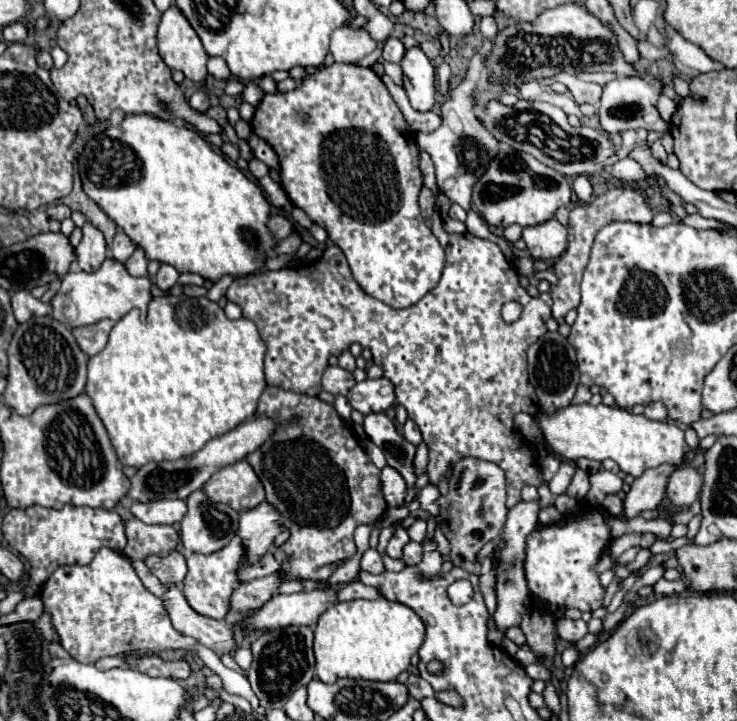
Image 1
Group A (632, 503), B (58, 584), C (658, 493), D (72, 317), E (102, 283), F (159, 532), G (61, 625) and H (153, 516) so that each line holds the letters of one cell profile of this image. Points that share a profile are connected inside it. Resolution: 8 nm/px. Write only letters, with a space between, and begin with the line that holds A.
A C
B G
D E
F
H

